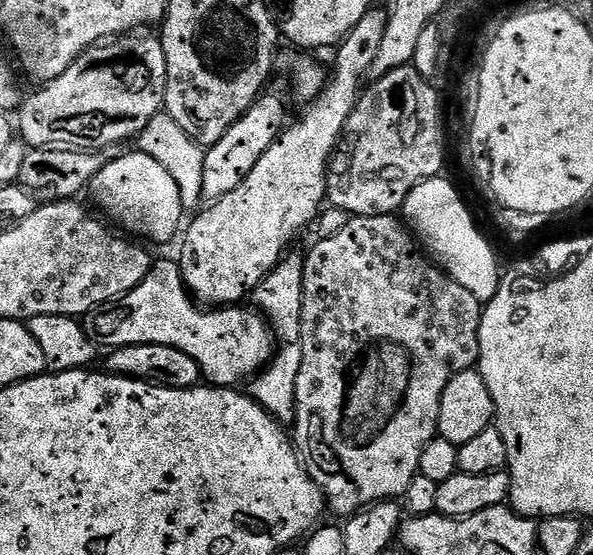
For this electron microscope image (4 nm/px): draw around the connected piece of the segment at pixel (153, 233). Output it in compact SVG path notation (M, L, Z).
M131 149L127 155L120 155L111 163L110 160L103 162L100 173L96 173L96 177L91 181L88 191L89 194L94 194L95 201L123 227L123 229L121 228L123 232L131 231L131 233L126 233L131 236L139 235L139 237L134 236L139 240L151 239L154 243L166 243L178 230L178 234L183 230L184 219L182 223L182 214L184 214L184 208L182 206L182 194L176 185L176 181L172 181L172 173L168 173L168 169L164 169L164 165L160 165L160 161L148 157L143 151Z

